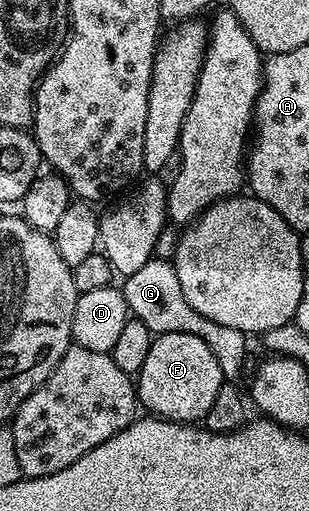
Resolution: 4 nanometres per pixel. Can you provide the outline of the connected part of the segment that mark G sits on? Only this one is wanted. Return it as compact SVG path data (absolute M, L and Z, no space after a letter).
M153 257L144 264L141 269L128 275L123 280L121 293L126 299L127 307L131 316L142 323L155 336L162 334L194 334L202 338L206 347L210 348L218 361L225 382L236 383L241 379L246 363L248 351L247 334L238 331L237 328L223 326L206 319L198 311L194 311L186 297L182 294L181 283L178 281L177 271L171 260Z

